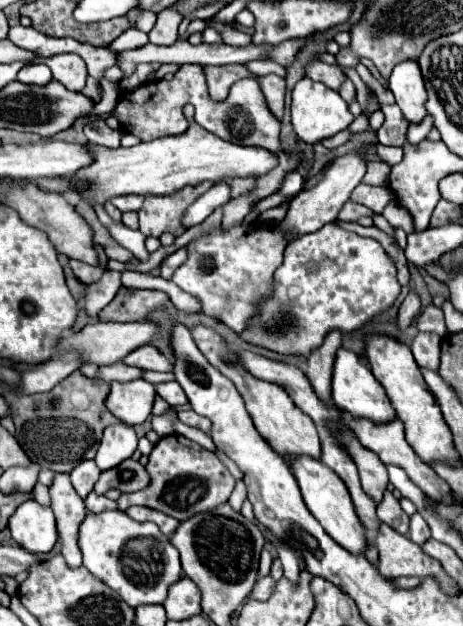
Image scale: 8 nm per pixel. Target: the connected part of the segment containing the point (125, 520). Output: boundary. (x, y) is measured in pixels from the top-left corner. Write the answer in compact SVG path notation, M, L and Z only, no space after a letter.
M106 510L100 514L90 514L80 526L78 542L80 542L82 556L84 556L84 566L106 586L114 588L114 592L118 592L122 600L132 608L138 608L142 604L164 604L170 584L182 578L180 556L174 544L170 542L170 538L164 536L154 522L134 522L120 510Z

